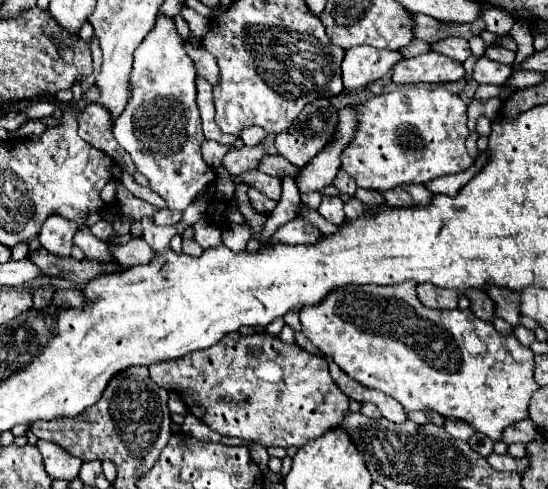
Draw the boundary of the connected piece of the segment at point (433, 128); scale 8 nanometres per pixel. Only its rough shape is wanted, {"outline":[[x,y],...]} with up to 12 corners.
{"outline":[[442,87],[360,101],[342,169],[386,191],[460,173],[468,107]]}

